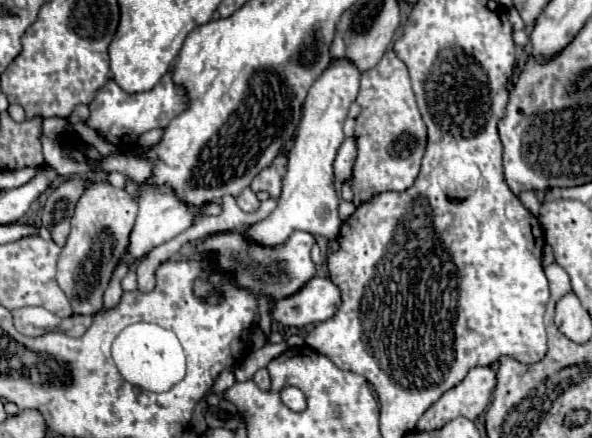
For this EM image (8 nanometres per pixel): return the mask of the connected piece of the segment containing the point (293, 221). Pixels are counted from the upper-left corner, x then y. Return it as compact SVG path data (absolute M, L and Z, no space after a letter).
M334 60L326 72L310 88L306 102L302 106L302 122L298 126L296 140L288 152L288 168L282 180L282 194L278 198L278 208L264 220L248 226L242 236L258 246L276 248L286 244L288 236L296 230L306 230L314 236L324 236L328 240L338 236L340 216L338 216L338 194L334 188L334 156L344 142L342 124L348 116L350 104L356 100L360 88L360 72L354 64L346 60Z

